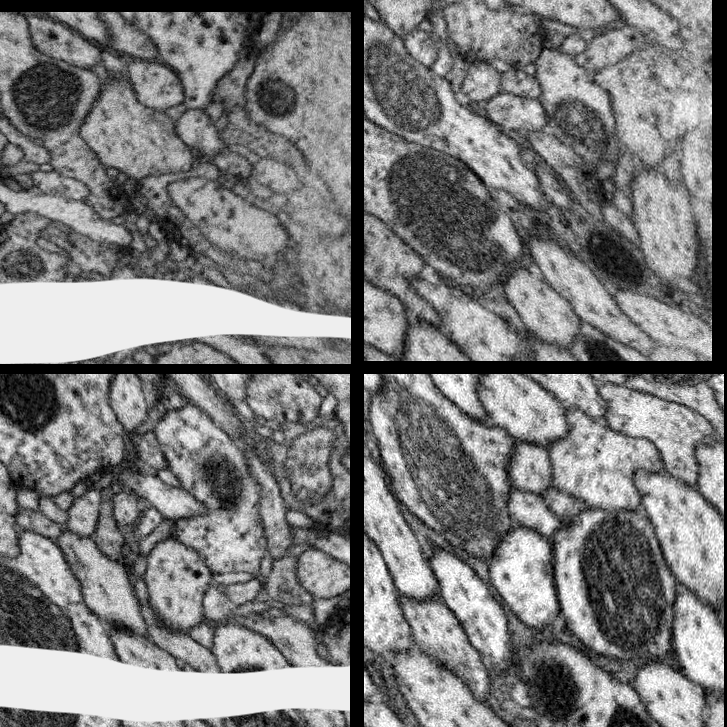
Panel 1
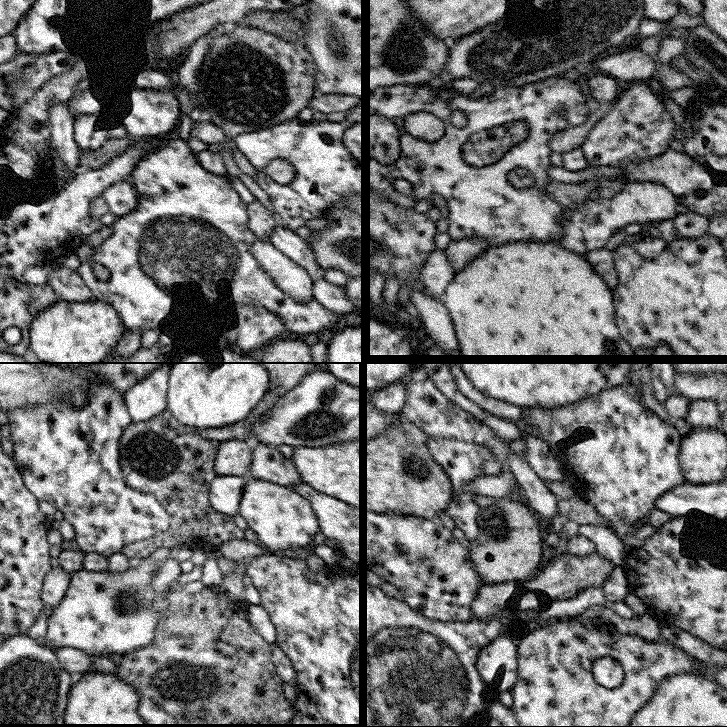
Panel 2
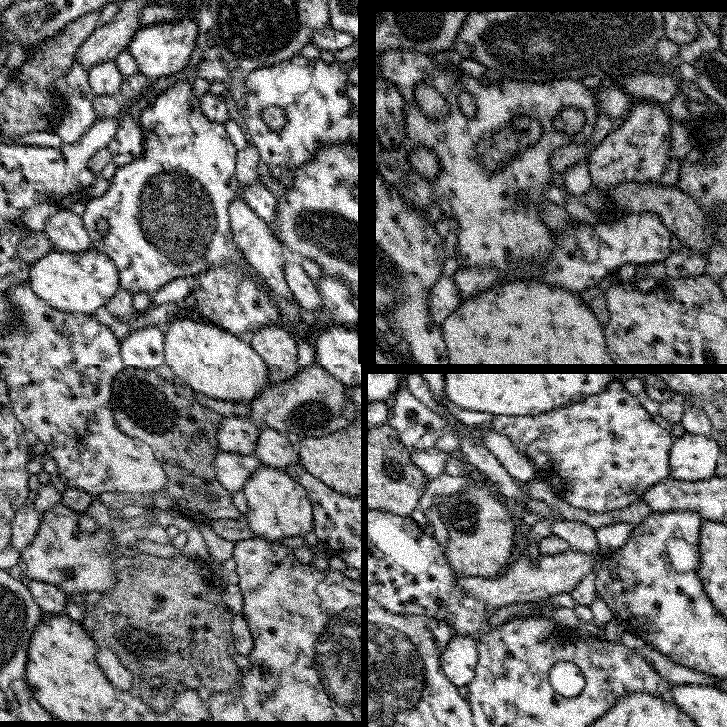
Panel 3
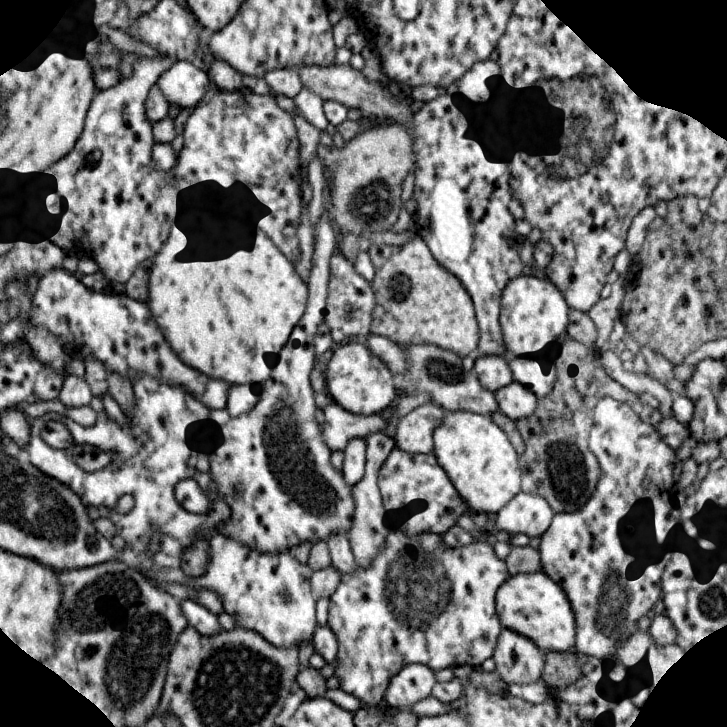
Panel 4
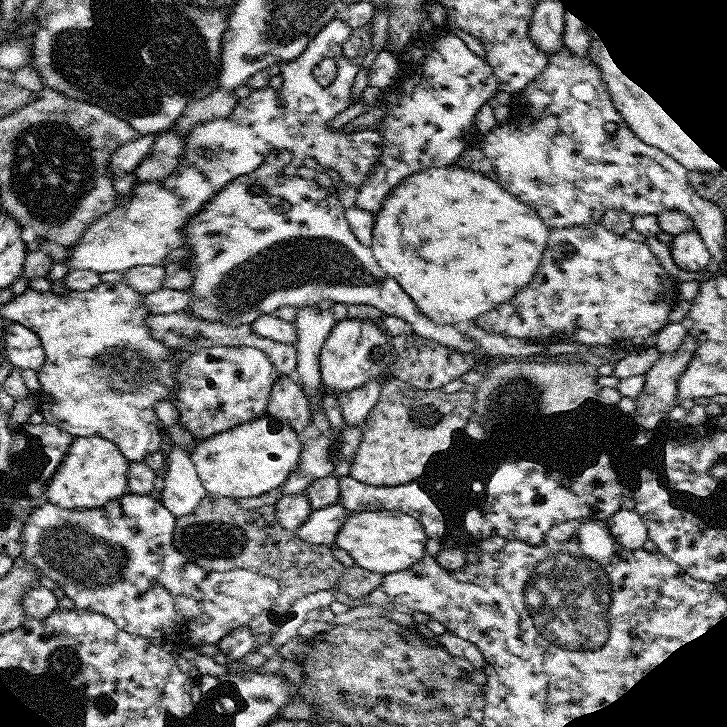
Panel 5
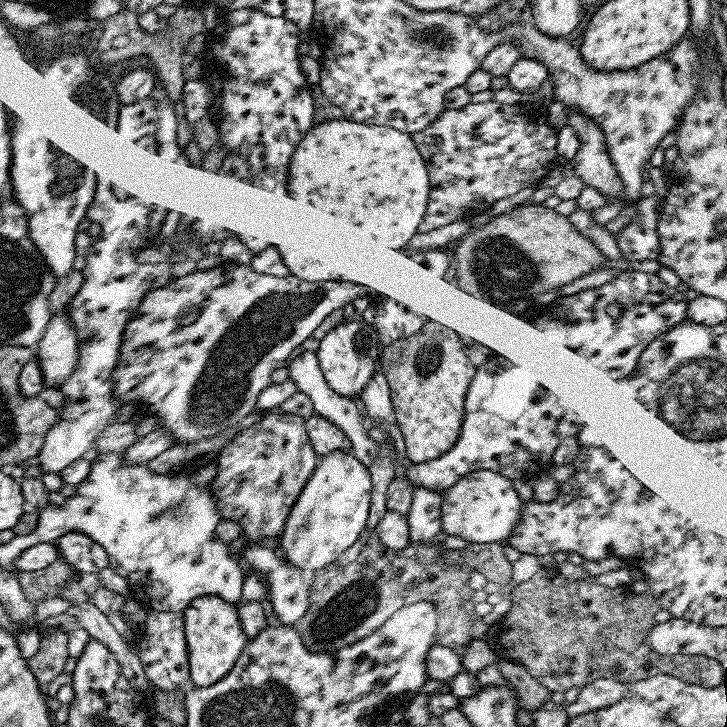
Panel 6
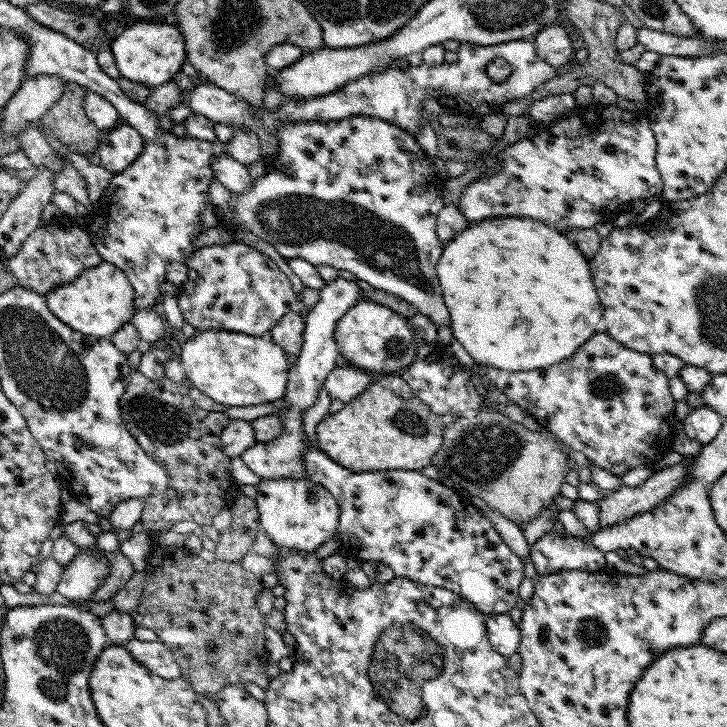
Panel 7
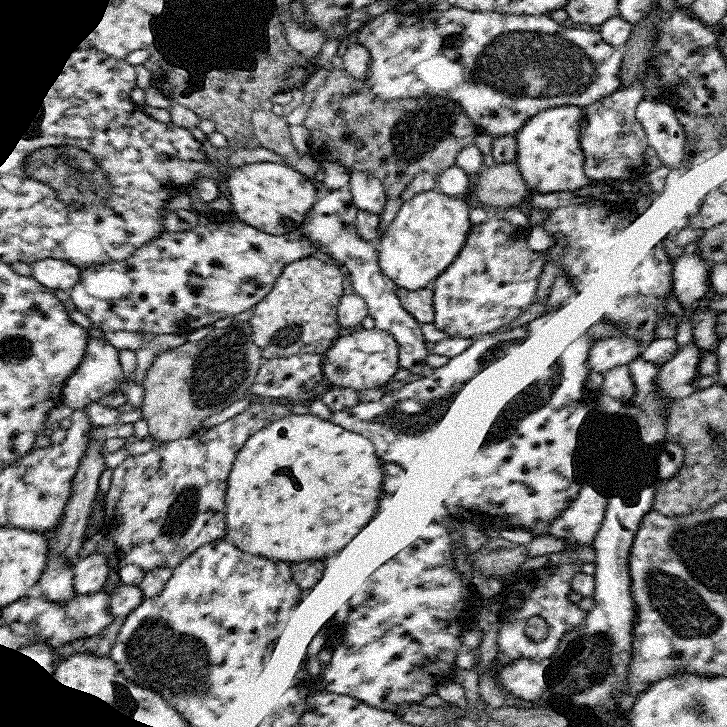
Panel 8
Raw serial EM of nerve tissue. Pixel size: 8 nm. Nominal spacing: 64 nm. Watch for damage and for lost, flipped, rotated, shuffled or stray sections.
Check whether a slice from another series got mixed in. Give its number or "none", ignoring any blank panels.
1

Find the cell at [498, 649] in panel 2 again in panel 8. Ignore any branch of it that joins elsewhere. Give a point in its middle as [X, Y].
[53, 274]

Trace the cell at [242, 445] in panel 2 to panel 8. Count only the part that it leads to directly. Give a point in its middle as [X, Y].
[367, 192]

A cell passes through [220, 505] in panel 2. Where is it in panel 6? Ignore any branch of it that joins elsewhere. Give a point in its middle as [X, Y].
[424, 521]

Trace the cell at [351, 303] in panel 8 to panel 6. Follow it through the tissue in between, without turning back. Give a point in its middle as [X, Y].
[377, 398]

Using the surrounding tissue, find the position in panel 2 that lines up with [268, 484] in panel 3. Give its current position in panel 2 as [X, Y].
[264, 500]

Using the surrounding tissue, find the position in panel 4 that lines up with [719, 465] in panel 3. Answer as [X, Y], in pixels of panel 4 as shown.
[166, 66]

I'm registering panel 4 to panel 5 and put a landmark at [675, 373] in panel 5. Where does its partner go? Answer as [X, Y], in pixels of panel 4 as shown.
[316, 72]

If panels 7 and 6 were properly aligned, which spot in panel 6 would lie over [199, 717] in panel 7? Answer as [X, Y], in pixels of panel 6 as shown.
[666, 681]

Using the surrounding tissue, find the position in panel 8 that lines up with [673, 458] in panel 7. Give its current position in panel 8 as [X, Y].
[93, 529]

